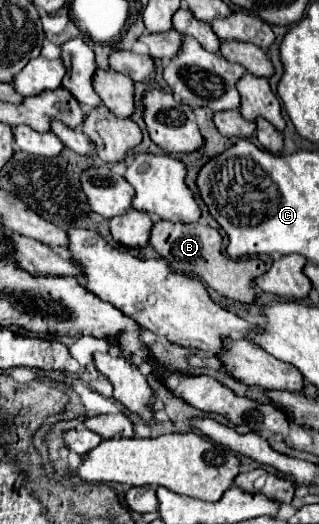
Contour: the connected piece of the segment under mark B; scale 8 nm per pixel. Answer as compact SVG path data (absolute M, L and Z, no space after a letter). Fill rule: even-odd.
M156 220L150 230L152 248L168 262L174 272L184 272L188 276L198 276L206 286L214 288L218 294L238 300L238 302L254 302L256 292L250 288L256 276L266 272L266 264L260 258L248 260L232 260L222 254L222 238L218 230L210 228L202 220L196 224L180 224L168 220Z

